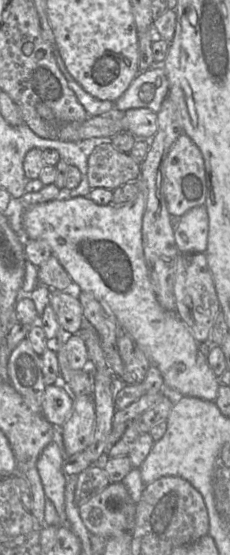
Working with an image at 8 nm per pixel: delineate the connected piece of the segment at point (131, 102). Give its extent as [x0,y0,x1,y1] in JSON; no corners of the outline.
[114,69,168,113]

